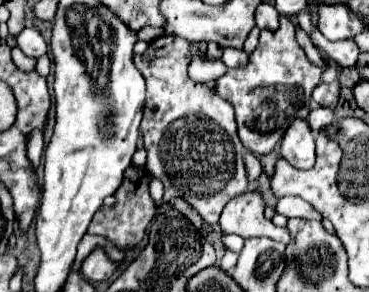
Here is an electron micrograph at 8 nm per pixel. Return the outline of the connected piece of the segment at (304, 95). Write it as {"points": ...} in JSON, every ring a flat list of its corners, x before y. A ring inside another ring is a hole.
{"points":[[281,17,281,27,277,29,277,31,261,31,261,37,259,37,259,45,257,45,257,49,251,53,251,57,249,57,249,63,247,63,247,67,245,69,229,69,223,77,219,77,217,79,217,93,219,93,219,97,223,97,225,101,229,101,233,107,235,107,235,115,239,117,237,119,237,125,239,125,239,137,241,137,241,143,251,151,251,153,255,153,255,155,265,155,265,153,271,153,273,151,273,147,283,139,283,131,287,131,287,127,291,125,291,121,293,119,307,119,307,115,309,115,309,101,311,101,311,93,313,93,313,89,317,87,321,83,321,69,319,67,315,67,309,59,307,59,307,55,305,55,305,51,297,45,297,41,295,41,295,25,293,25,293,21,289,19,289,17],[265,101,269,101,269,109,265,109,263,105,265,105]]}

